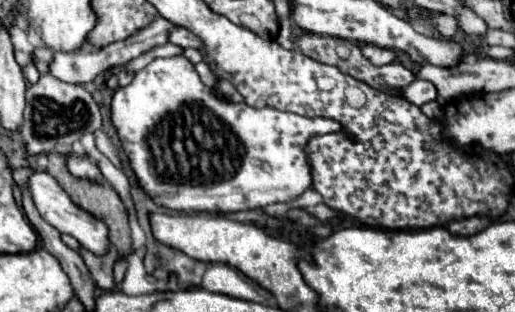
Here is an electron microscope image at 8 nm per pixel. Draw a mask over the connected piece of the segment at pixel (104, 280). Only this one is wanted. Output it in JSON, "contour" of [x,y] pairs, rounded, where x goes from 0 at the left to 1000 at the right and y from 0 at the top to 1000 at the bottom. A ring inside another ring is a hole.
{"contour":[[[221,788],[214,795],[214,808],[206,821],[183,821],[179,808],[155,795],[155,821],[163,827],[163,846],[171,853],[171,865],[175,865],[175,878],[194,929],[221,929],[225,923],[219,856],[231,830],[231,817]]]}

